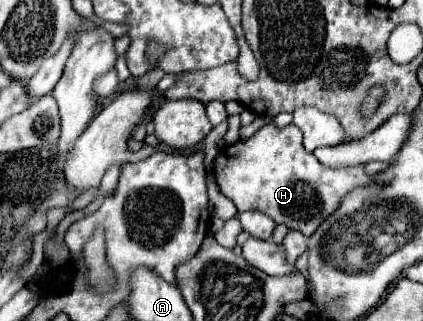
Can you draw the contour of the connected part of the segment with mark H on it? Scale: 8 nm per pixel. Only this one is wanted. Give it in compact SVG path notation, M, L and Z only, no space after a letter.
M273 123L263 125L253 137L241 139L225 149L215 159L217 167L217 185L225 197L229 197L237 211L261 211L269 215L275 223L283 223L289 229L301 231L305 237L311 237L315 229L329 217L329 213L335 213L339 207L339 201L351 193L357 187L367 187L373 183L373 177L365 173L365 165L351 165L345 169L331 169L327 165L321 165L313 153L307 153L301 143L301 135L297 135L295 125L287 125L283 129L275 127Z

